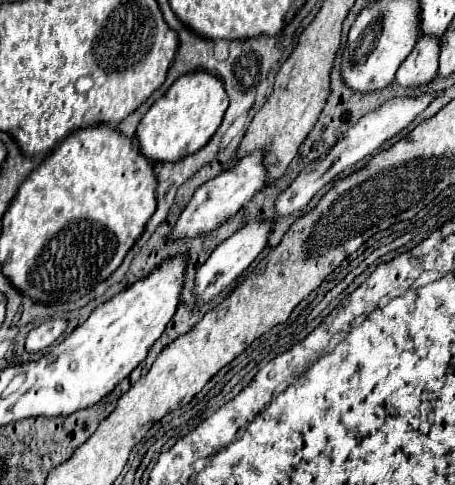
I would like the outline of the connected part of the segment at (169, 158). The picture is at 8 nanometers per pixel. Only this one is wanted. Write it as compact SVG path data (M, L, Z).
M203 70L183 74L141 118L135 132L141 154L151 162L175 162L195 154L217 132L227 106L227 92L219 78Z

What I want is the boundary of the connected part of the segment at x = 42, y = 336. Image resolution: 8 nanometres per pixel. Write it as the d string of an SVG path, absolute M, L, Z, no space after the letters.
M51 320L51 322L45 322L37 328L33 328L27 334L25 350L27 352L39 352L39 350L49 348L63 334L65 328L67 328L67 320Z

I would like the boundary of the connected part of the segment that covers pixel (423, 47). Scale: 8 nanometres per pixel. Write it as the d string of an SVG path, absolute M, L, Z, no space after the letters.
M419 38L415 50L403 60L397 70L395 84L397 86L419 86L427 84L439 68L439 42L431 42L431 38Z

